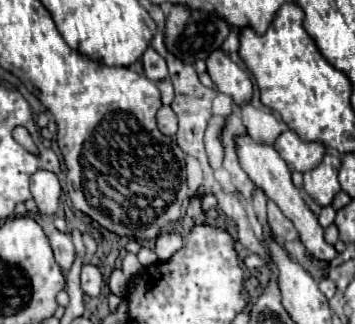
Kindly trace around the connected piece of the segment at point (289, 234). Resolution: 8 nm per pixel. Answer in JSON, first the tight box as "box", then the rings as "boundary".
{"box":[267,199,299,241],"boundary":[[[271,199],[267,201],[267,215],[269,215],[269,227],[275,237],[281,237],[283,241],[293,241],[299,237],[295,225],[281,213],[281,209]]]}

